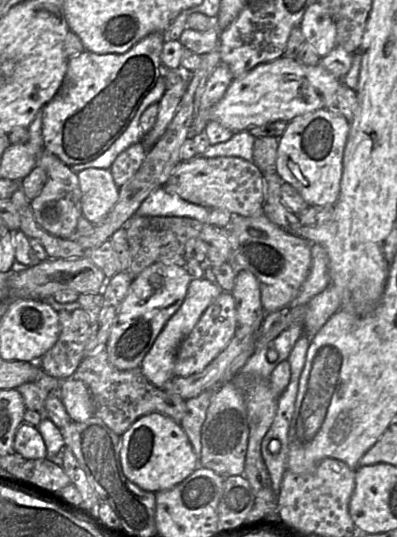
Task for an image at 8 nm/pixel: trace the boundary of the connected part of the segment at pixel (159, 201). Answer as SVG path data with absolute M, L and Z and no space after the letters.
M160 187L141 203L134 216L186 217L207 223L210 210L189 203Z

